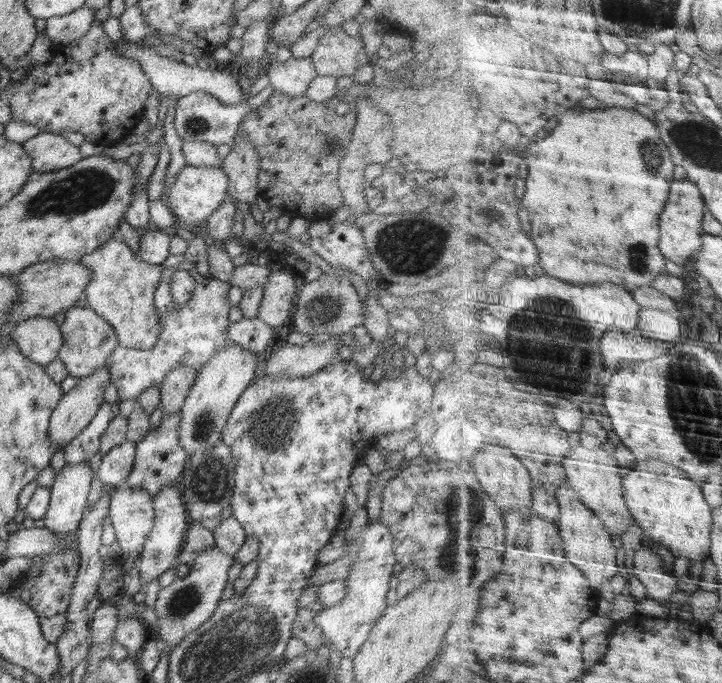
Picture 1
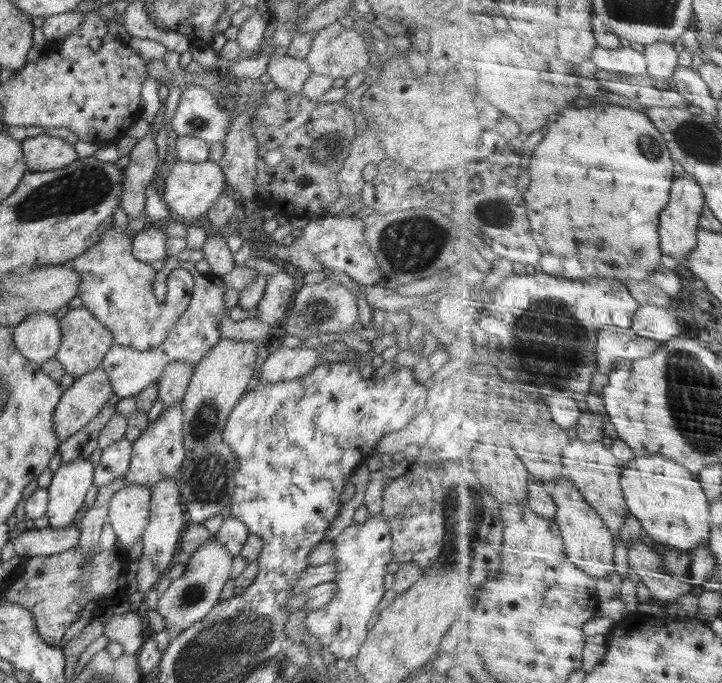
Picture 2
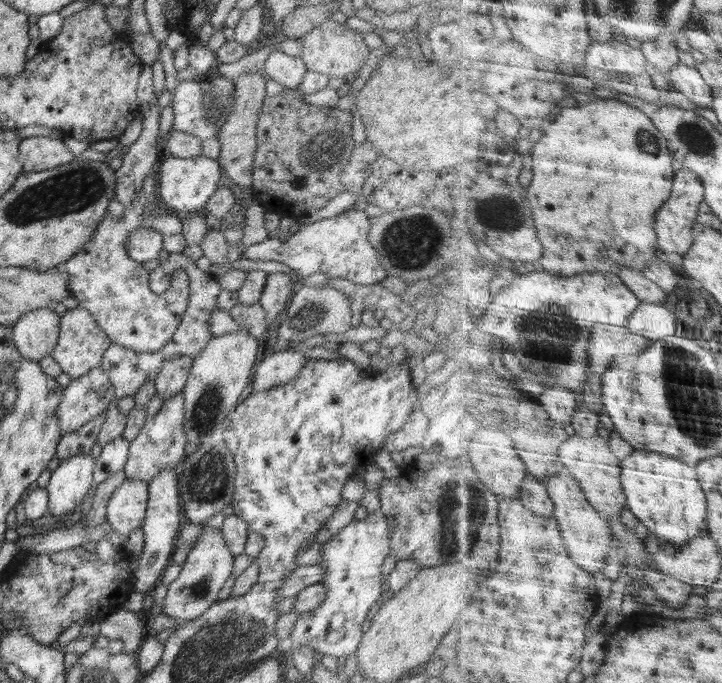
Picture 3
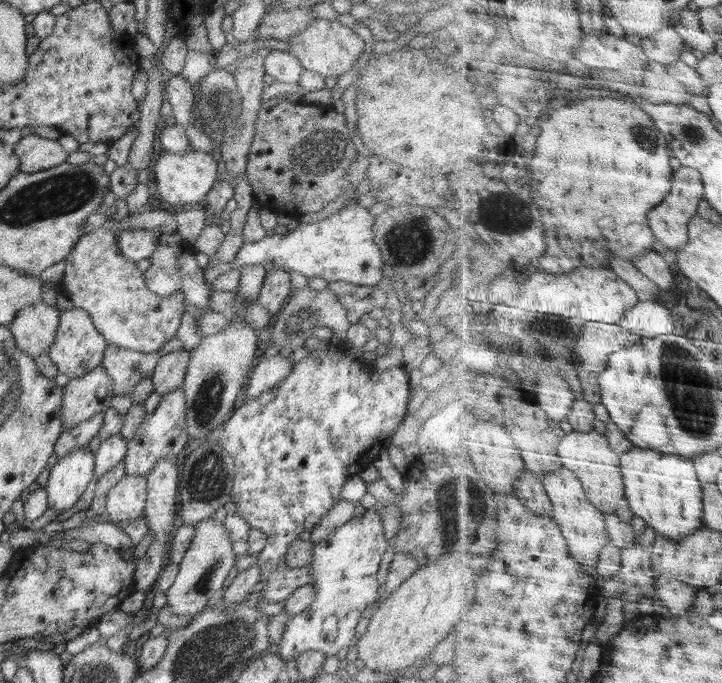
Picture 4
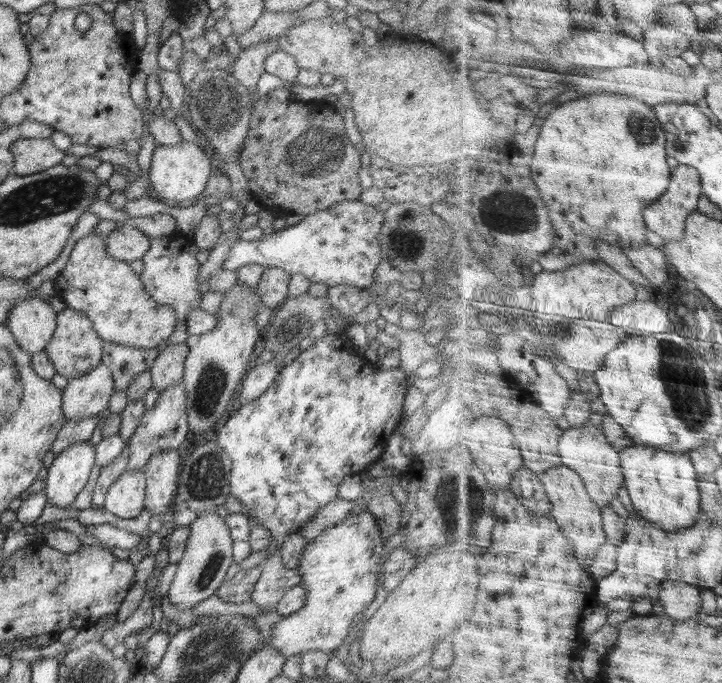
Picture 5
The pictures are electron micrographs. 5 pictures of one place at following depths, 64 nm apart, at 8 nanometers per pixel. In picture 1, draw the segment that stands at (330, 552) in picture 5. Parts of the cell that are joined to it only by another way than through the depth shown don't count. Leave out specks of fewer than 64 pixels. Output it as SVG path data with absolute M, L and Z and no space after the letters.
M380 521L368 522L361 529L345 531L348 552L352 557L352 568L345 578L347 593L342 602L325 607L311 615L315 624L321 628L323 636L328 638L335 650L342 656L352 658L368 638L376 620L382 617L386 606L386 594L390 590L390 577L397 563L393 550L393 536L387 526Z

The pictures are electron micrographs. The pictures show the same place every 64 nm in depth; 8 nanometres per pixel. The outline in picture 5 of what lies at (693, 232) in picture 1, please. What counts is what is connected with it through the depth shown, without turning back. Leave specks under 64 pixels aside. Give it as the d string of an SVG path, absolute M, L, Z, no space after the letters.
M679 164L673 169L671 185L667 192L656 202L647 206L645 210L646 223L652 231L660 234L665 240L683 239L687 222L691 218L691 214L699 210L699 202L704 194L703 178L700 171L696 167Z

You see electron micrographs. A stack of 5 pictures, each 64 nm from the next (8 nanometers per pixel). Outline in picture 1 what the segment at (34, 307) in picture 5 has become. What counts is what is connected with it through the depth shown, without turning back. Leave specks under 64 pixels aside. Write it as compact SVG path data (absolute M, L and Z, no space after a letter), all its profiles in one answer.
M30 317L25 321L15 324L12 340L18 345L18 350L32 362L43 367L46 363L59 358L59 350L63 340L61 330L51 317Z

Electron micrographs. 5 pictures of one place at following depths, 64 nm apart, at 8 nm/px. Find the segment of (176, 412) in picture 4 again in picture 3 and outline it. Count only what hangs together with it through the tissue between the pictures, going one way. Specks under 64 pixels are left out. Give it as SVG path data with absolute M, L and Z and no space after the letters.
M183 393L164 399L162 408L158 410L158 413L146 420L144 428L140 430L138 437L130 442L128 462L126 462L123 470L126 479L142 480L142 482L148 484L164 467L176 472L176 465L184 457L184 448L186 448L187 444L183 430L185 418L184 401Z

